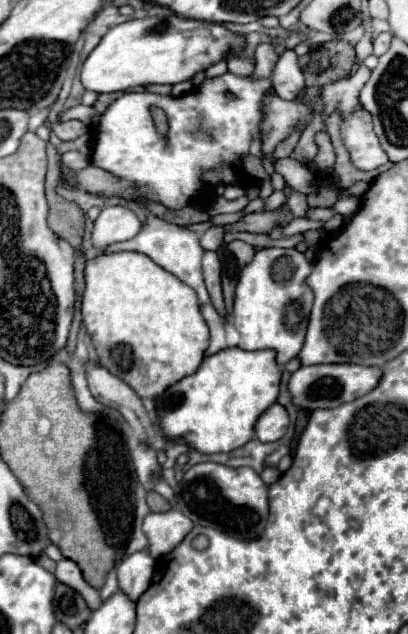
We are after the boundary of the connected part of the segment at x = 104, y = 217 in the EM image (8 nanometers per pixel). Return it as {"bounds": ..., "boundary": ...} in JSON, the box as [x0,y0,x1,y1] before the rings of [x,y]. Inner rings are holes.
{"bounds":[92,205,140,249],"boundary":[[[126,205],[104,207],[98,219],[94,221],[92,241],[96,247],[104,249],[112,243],[132,239],[136,231],[140,231],[140,219],[130,207]]]}

